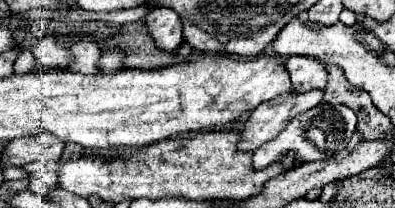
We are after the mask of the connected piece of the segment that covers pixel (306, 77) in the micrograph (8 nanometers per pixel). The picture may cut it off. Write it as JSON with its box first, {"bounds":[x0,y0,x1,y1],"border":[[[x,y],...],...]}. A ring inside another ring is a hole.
{"bounds":[285,57,327,93],"border":[[[287,57],[285,71],[291,77],[293,93],[305,93],[309,89],[323,89],[327,85],[327,71],[321,61],[313,57]]]}

